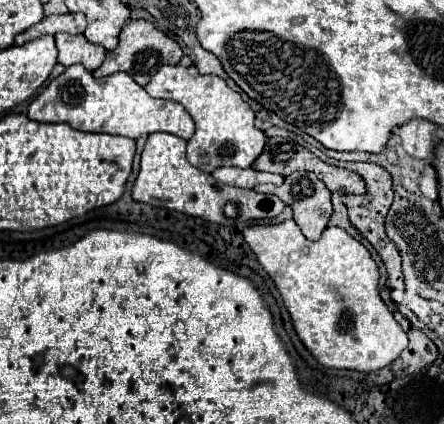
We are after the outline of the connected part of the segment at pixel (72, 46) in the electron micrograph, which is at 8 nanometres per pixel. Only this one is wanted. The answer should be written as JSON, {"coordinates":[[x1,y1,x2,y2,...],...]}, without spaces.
{"coordinates":[[59,33,59,35,55,35,55,41,57,41,57,49,59,49,59,63,65,67,79,63,85,69,95,71,105,59,105,49,89,43,85,39,85,35]]}

